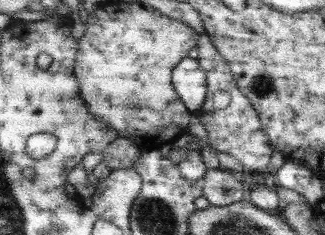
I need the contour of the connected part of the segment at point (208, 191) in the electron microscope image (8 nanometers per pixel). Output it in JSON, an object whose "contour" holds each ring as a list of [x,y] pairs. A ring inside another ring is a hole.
{"contour":[[[207,169],[200,184],[202,197],[213,206],[230,205],[242,197],[242,185],[226,170]]]}

